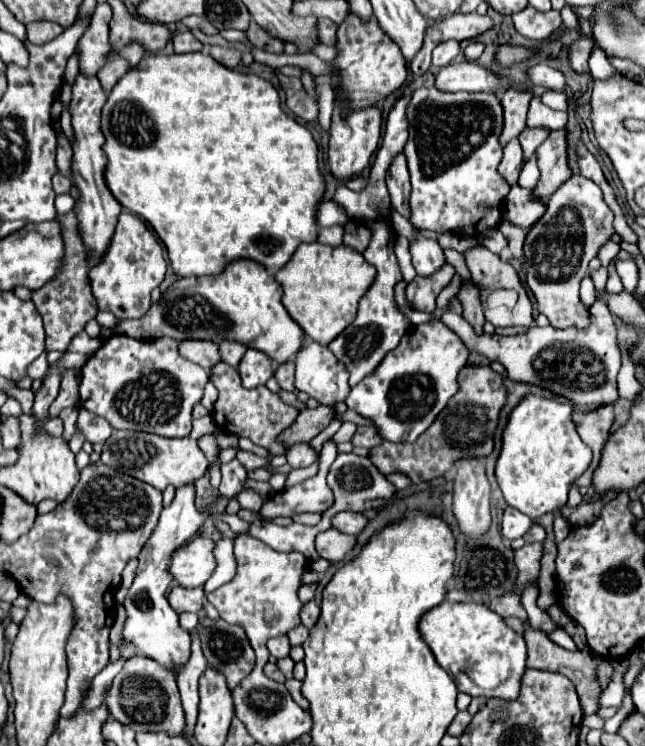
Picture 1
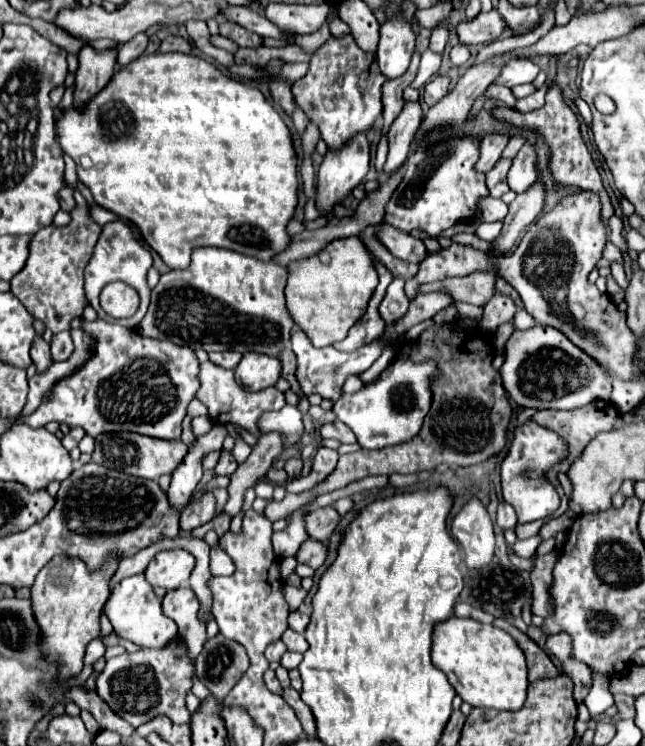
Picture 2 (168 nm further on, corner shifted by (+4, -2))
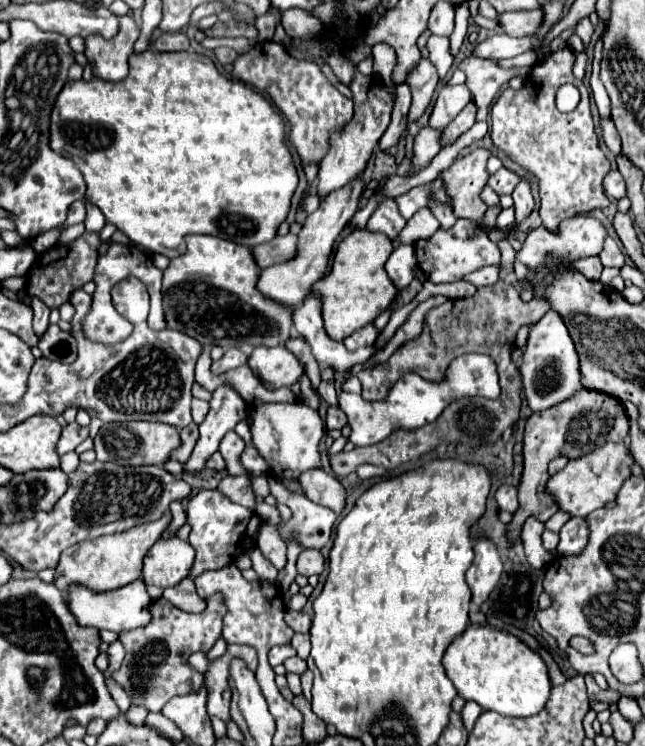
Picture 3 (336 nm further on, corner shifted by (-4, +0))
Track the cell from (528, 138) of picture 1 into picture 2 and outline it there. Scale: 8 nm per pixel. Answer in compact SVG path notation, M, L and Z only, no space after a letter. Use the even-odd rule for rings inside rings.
M524 143L522 149L518 151L518 155L514 157L510 173L508 173L508 185L512 191L522 193L536 181L536 177L538 177L536 163L538 163L536 147L532 143Z

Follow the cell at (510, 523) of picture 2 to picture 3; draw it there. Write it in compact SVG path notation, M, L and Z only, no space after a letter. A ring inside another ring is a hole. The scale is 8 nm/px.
M502 483L500 487L498 487L498 491L496 491L496 501L498 501L498 505L500 505L500 509L504 509L504 511L508 511L508 513L514 513L516 509L518 509L518 489L516 489L516 485L512 485L512 483Z

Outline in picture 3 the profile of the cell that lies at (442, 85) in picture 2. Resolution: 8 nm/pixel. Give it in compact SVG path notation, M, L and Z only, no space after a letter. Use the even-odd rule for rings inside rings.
M454 85L454 87L442 87L434 105L434 111L430 115L428 125L434 131L444 131L450 121L456 119L456 115L466 107L466 103L472 101L472 95L466 85Z

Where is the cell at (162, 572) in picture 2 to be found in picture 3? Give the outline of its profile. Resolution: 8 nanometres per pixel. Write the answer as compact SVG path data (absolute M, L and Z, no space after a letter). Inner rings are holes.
M178 537L158 539L144 557L142 579L146 585L156 587L174 587L184 577L188 577L190 563L194 561L194 549L188 541Z

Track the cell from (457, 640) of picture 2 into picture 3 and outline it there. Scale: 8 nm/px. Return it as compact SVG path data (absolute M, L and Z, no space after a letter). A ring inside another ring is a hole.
M470 625L450 643L442 665L458 697L476 701L484 711L490 709L508 717L532 717L544 709L550 697L552 681L544 659L514 635L488 625Z

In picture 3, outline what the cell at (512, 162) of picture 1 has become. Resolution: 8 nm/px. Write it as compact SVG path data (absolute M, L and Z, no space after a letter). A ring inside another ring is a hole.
M502 167L500 171L496 171L494 175L490 175L490 179L488 179L488 185L490 185L498 195L510 195L510 193L516 189L518 183L520 183L520 177L518 177L516 173L504 169L504 167Z

